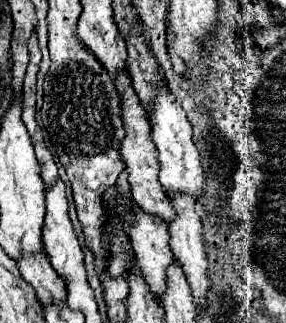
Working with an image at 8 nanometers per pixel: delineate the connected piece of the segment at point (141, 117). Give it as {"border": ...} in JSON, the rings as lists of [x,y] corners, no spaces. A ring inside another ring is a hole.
{"border":[[[125,69],[117,71],[117,77],[113,79],[113,85],[121,97],[121,119],[123,119],[123,129],[125,129],[125,137],[119,145],[119,155],[125,163],[125,169],[129,173],[127,181],[131,185],[131,197],[135,199],[135,203],[147,211],[147,213],[153,213],[153,215],[159,215],[163,221],[171,221],[175,217],[175,211],[173,211],[173,205],[169,201],[167,195],[163,195],[161,187],[159,187],[159,165],[155,161],[155,145],[151,143],[151,137],[149,137],[149,121],[147,121],[147,113],[143,109],[143,105],[139,103],[139,97],[133,89],[133,83],[131,83],[131,77]]]}

